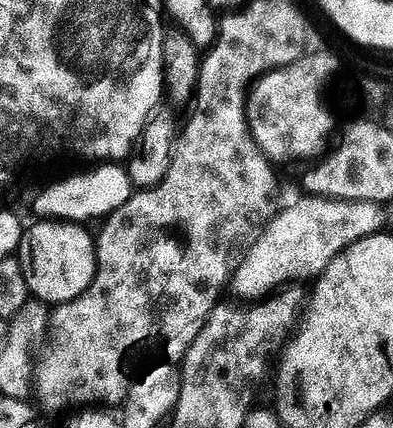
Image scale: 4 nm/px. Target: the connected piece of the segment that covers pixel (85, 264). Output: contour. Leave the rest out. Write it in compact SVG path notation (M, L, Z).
M39 219L36 225L28 224L23 230L23 238L19 244L18 261L24 269L25 280L28 283L30 296L37 301L46 302L54 307L64 305L77 299L92 283L95 275L95 251L93 248L92 234L87 234L82 224L69 221L53 221Z

